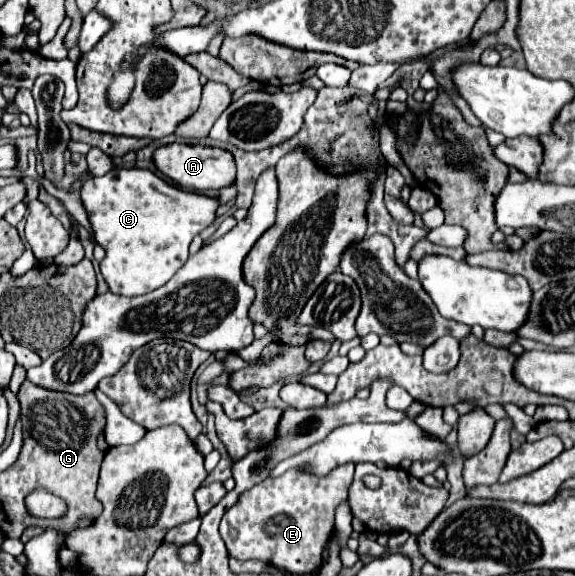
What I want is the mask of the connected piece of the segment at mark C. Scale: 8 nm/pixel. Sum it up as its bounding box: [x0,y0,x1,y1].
[81,168,219,296]

